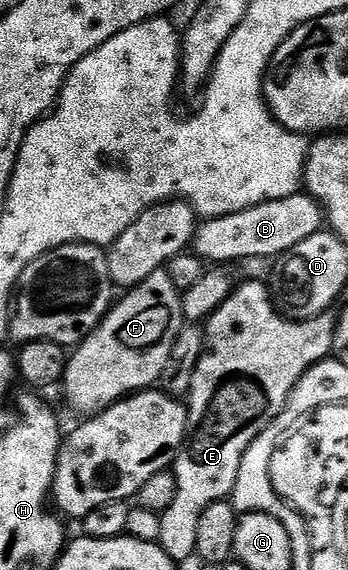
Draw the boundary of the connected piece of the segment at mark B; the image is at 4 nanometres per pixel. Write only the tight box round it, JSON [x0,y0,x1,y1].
[194,191,326,263]

